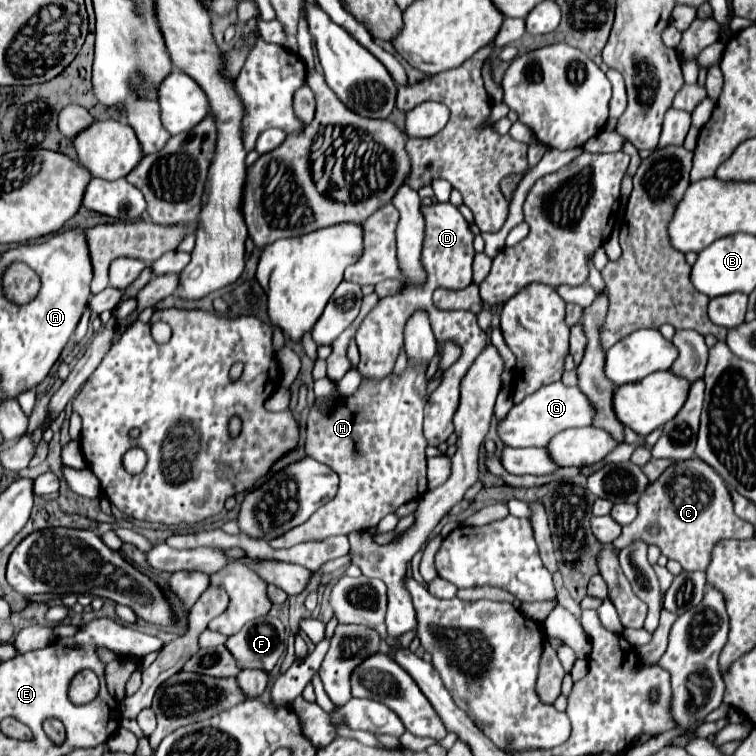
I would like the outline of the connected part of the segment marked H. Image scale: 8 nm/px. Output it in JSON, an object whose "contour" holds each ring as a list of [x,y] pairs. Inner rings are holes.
{"contour":[[[376,293],[366,295],[360,315],[356,317],[356,321],[332,343],[332,353],[326,359],[328,361],[328,379],[334,383],[334,391],[328,397],[318,397],[314,401],[314,405],[310,407],[308,413],[308,421],[306,421],[306,455],[318,459],[320,463],[326,463],[328,467],[332,467],[338,477],[340,477],[340,485],[338,485],[338,493],[336,497],[326,503],[324,507],[320,507],[306,523],[290,529],[286,535],[280,535],[278,539],[270,541],[272,549],[290,549],[294,545],[300,543],[308,543],[308,541],[324,541],[328,537],[334,535],[342,535],[342,533],[352,533],[352,531],[368,531],[372,527],[378,525],[378,521],[382,517],[386,517],[388,513],[394,513],[400,505],[420,499],[426,489],[426,439],[422,435],[422,413],[424,413],[424,405],[428,401],[428,379],[426,379],[426,369],[428,365],[410,365],[400,373],[390,373],[384,379],[376,381],[370,377],[362,377],[360,387],[356,389],[356,393],[352,395],[342,395],[338,385],[342,381],[342,377],[354,369],[354,365],[348,359],[348,345],[352,341],[352,337],[358,331],[358,325],[364,321],[364,317],[376,307],[376,303],[380,301],[380,297]]]}

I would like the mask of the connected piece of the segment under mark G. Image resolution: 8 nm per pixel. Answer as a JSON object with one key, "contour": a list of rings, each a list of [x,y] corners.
{"contour":[[[554,381],[514,405],[506,419],[498,425],[498,435],[508,447],[546,447],[560,431],[570,427],[586,427],[594,421],[594,417],[594,403],[578,387],[566,387],[564,383]]]}

